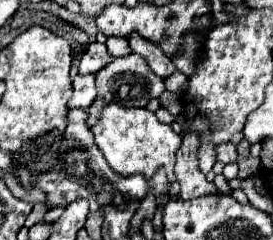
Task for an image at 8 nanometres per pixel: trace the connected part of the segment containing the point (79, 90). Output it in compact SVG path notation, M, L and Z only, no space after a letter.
M77 75L73 79L73 97L69 101L69 107L81 107L87 109L93 103L95 97L95 75Z

